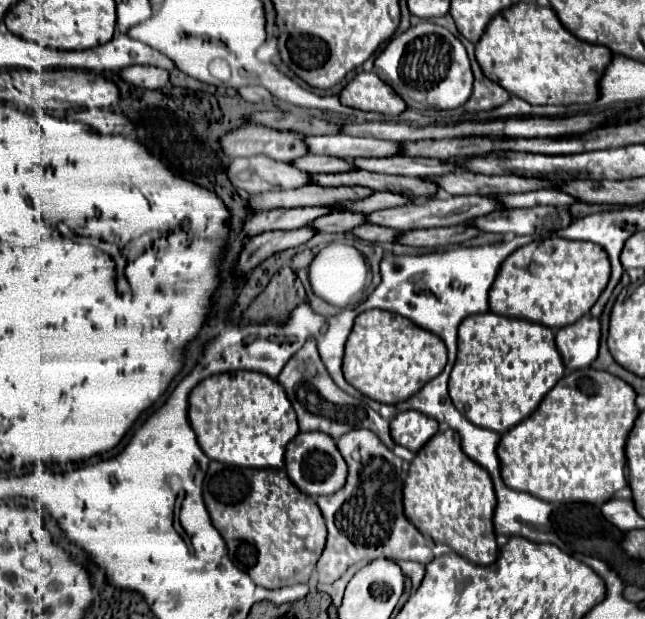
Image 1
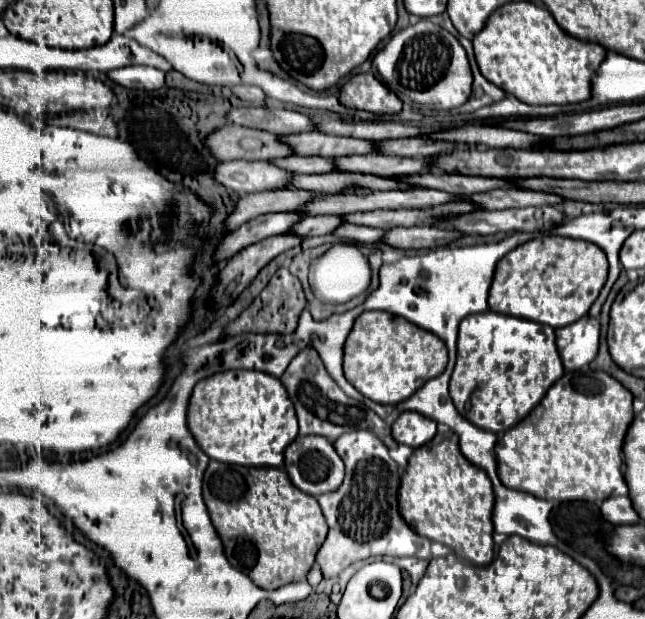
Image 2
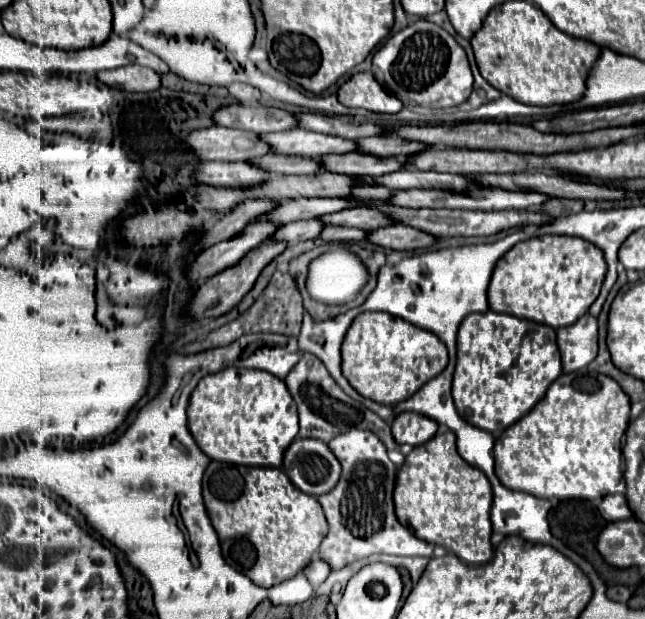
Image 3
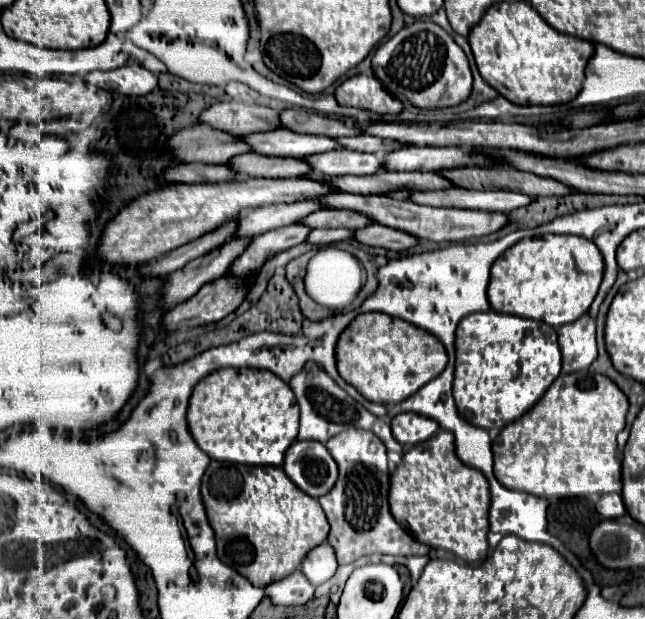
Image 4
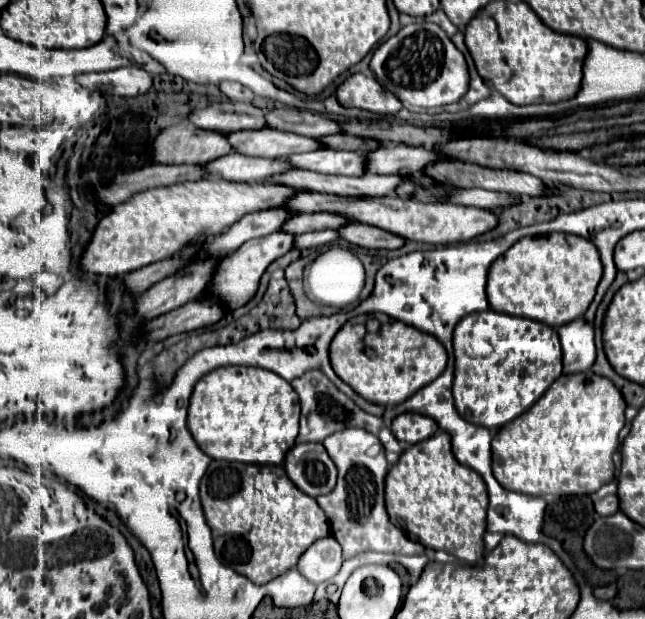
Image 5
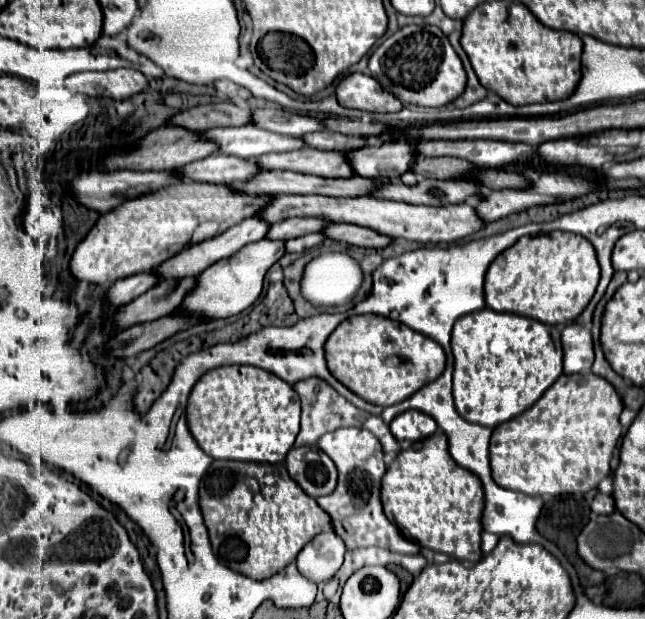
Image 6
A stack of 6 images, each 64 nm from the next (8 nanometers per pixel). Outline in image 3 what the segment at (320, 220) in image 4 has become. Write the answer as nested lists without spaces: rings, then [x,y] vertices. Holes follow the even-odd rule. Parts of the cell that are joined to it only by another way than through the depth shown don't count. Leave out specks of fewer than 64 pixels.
[[[352,208],[352,210],[342,210],[336,214],[328,214],[322,216],[324,224],[334,226],[354,226],[354,228],[362,228],[366,232],[372,232],[376,228],[386,228],[396,224],[396,220],[388,220],[388,216],[384,216],[384,212],[378,210],[370,210],[370,208]]]

